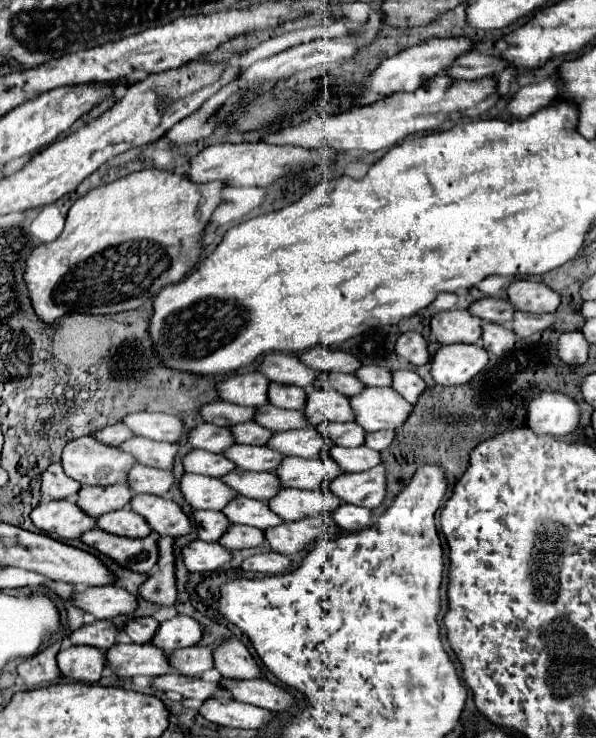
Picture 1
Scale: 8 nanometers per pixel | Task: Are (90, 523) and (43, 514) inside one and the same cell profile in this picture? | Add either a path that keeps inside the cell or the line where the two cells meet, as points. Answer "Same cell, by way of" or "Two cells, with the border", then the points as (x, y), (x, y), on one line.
Same cell, by way of (75, 527)

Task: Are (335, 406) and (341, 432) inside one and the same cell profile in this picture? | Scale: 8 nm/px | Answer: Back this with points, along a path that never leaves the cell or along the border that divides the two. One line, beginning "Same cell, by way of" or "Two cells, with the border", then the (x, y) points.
Two cells, with the border (317, 426), (329, 422), (345, 423), (355, 421)

